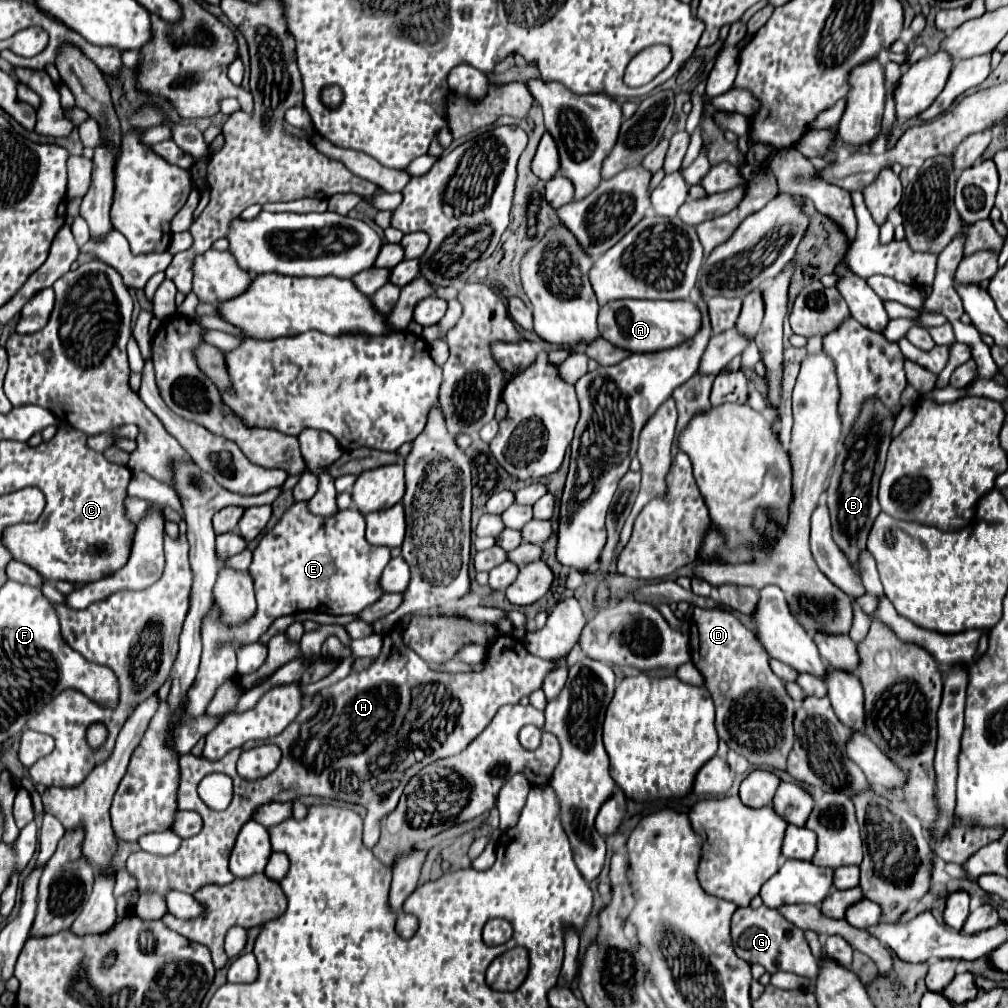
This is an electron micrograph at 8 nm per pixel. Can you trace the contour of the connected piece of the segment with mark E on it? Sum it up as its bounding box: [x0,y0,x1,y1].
[184,503,388,715]

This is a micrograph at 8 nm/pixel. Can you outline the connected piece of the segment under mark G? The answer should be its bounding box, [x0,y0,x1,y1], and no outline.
[732,905,818,979]

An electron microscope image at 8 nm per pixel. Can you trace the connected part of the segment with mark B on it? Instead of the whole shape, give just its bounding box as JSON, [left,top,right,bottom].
[826,399,894,565]

